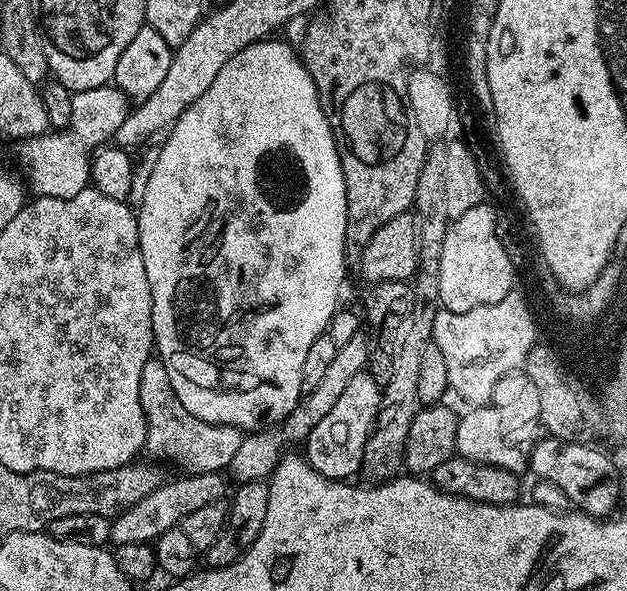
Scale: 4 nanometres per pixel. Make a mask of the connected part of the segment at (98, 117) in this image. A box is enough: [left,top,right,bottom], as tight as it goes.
[19,84,130,198]

